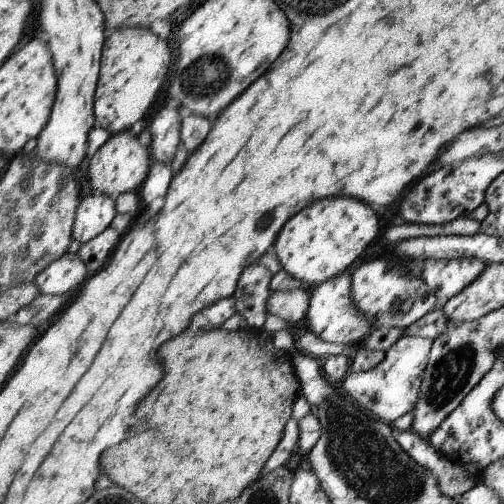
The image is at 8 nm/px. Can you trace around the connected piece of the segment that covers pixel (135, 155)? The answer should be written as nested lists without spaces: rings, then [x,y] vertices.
[[[130,131],[114,133],[90,158],[88,174],[93,191],[109,195],[110,198],[120,197],[122,193],[135,191],[144,182],[150,168],[148,150],[130,134]]]

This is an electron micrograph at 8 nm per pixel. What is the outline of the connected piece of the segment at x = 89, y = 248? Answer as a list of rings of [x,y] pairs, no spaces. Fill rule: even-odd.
[[[109,227],[105,232],[106,234],[100,233],[92,241],[82,243],[76,253],[82,262],[86,262],[86,266],[90,266],[90,274],[96,274],[104,266],[104,262],[120,242],[120,236],[116,234],[116,230]]]

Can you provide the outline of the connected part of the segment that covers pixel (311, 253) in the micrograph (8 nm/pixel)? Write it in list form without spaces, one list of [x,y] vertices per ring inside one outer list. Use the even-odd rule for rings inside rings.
[[[326,198],[302,210],[302,214],[286,222],[282,238],[274,242],[274,250],[282,269],[301,282],[322,285],[328,278],[345,273],[349,266],[360,260],[370,242],[376,240],[380,230],[378,218],[370,206],[354,198]]]

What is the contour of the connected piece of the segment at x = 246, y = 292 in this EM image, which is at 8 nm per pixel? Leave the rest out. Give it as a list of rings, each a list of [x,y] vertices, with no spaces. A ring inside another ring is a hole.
[[[254,264],[250,270],[246,270],[246,274],[242,274],[242,282],[238,282],[238,294],[234,294],[236,310],[252,328],[262,329],[265,324],[268,314],[266,302],[272,294],[272,278],[268,268]]]

